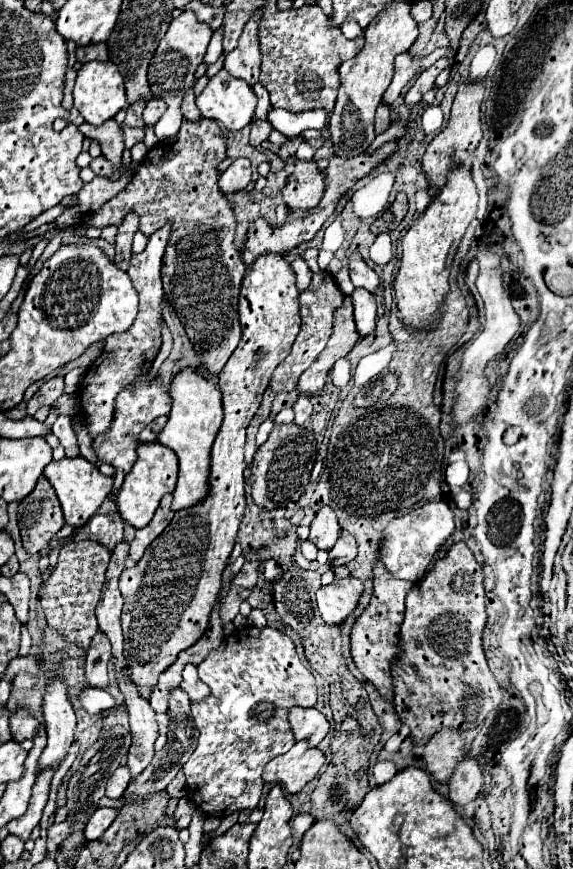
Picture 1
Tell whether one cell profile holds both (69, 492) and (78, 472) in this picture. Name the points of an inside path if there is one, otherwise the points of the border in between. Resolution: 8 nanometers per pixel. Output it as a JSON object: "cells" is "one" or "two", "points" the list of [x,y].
{"cells":"one","points":[[66,481]]}

